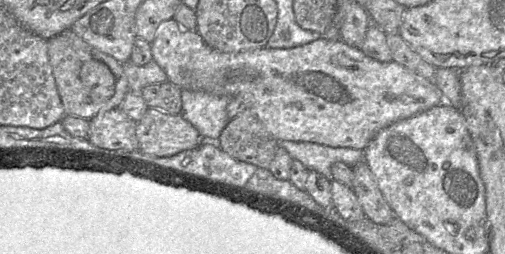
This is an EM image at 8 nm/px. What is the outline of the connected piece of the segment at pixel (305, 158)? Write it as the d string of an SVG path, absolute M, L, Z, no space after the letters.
M279 141L278 146L287 150L292 159L299 160L308 170L315 170L325 176L329 181L333 181L331 167L336 162L343 162L350 167L364 161L364 150L356 150L353 148L330 147L313 142L294 142Z

